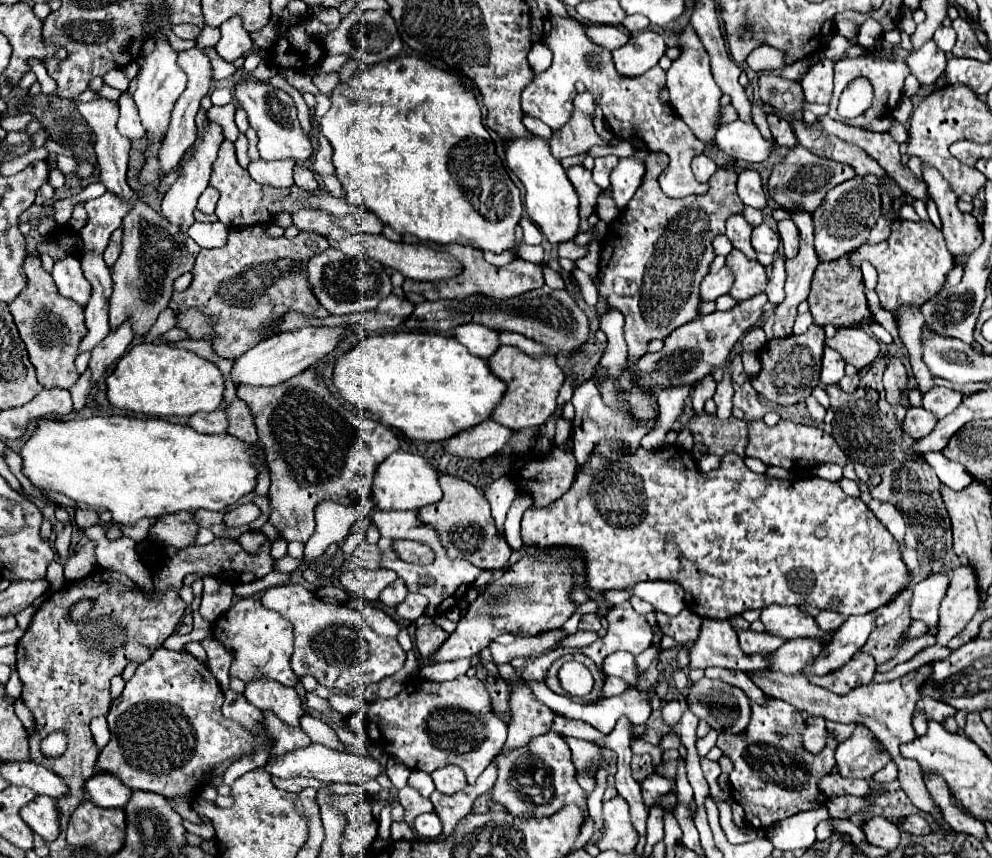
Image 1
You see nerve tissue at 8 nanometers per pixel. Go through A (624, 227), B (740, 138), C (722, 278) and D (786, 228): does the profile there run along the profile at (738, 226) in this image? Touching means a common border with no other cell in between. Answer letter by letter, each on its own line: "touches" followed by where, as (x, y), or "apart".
A: touches (728, 218)
B: apart
C: apart
D: apart

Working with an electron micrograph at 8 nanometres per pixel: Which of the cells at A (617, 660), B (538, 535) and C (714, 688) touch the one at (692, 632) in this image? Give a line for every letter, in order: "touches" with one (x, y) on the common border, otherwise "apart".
A: apart
B: touches (694, 612)
C: apart

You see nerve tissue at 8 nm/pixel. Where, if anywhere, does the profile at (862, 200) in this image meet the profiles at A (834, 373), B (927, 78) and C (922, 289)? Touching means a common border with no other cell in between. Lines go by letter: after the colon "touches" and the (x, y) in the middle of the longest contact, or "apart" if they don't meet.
A: apart
B: apart
C: touches (856, 249)

